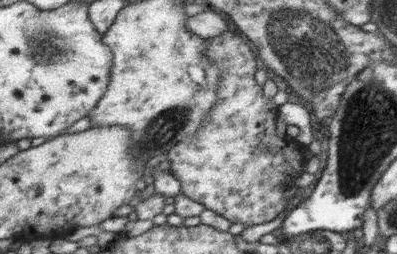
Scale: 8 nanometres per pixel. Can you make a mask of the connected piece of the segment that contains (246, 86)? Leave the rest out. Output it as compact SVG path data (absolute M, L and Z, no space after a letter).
M234 27L218 37L208 37L206 55L210 61L216 63L223 71L219 86L219 100L209 113L201 129L184 141L175 145L168 153L171 162L170 169L182 182L183 193L188 197L202 202L205 209L211 209L230 222L242 222L247 226L263 224L277 219L284 213L285 207L290 205L284 197L282 188L278 191L277 185L286 187L286 183L293 183L305 171L302 165L306 164L303 149L295 140L282 135L276 135L276 119L281 115L280 106L272 102L272 98L265 97L263 88L256 84L254 73L261 67L256 49Z

